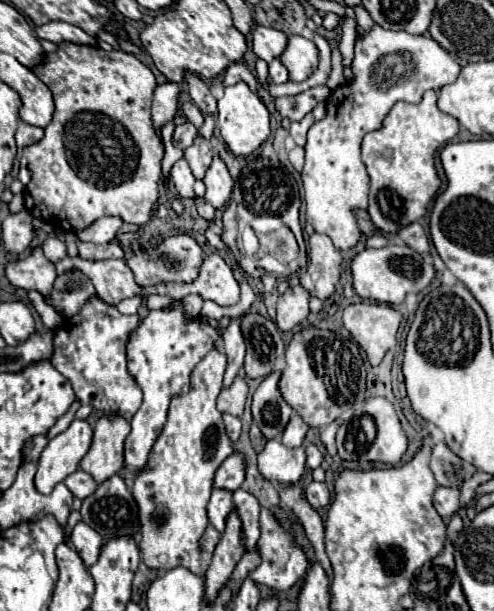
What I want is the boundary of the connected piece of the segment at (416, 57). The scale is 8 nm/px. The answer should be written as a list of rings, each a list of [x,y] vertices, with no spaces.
[[[375,25],[369,33],[363,35],[363,39],[355,41],[355,59],[351,65],[355,73],[355,81],[351,81],[347,87],[339,87],[333,91],[333,95],[327,101],[327,117],[317,121],[309,133],[305,143],[305,167],[301,171],[303,187],[305,187],[305,207],[307,207],[307,223],[313,225],[317,233],[325,233],[337,249],[351,249],[361,239],[357,221],[353,217],[353,209],[367,209],[367,171],[361,161],[361,139],[381,129],[385,115],[391,111],[391,107],[399,101],[407,103],[419,103],[423,93],[427,89],[439,91],[441,87],[453,83],[457,79],[461,65],[455,61],[453,55],[449,55],[435,39],[429,35],[411,35],[405,31],[387,31],[379,25]]]

